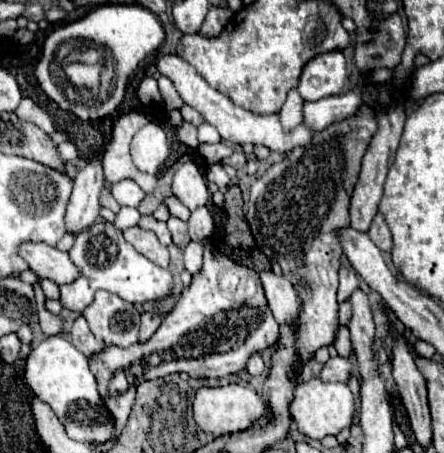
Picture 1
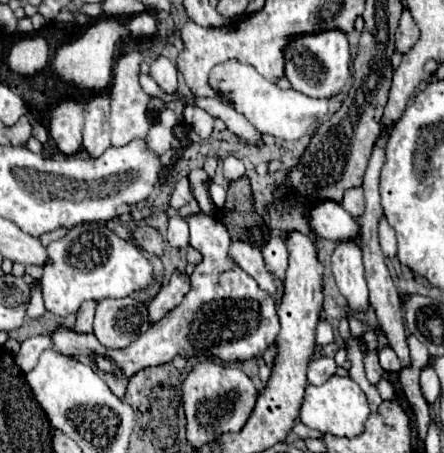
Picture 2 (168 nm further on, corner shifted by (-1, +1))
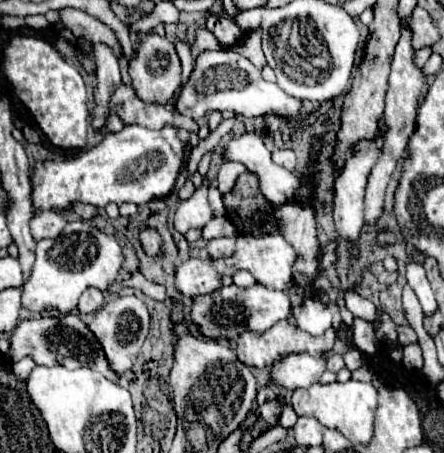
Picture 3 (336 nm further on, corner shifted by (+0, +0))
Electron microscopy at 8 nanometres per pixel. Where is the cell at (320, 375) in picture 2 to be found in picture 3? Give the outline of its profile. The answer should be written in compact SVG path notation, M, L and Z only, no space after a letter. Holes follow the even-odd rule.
M306 352L302 354L286 354L274 360L270 368L272 382L276 386L282 386L286 390L296 390L296 388L308 388L316 384L324 372L326 362L320 358L314 358Z

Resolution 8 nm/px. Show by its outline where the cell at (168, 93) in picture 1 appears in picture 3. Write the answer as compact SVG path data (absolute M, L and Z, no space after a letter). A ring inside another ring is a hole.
M148 34L142 42L140 48L134 52L134 56L128 62L128 72L132 78L132 90L142 102L150 104L166 104L174 92L182 84L182 68L180 68L180 58L174 50L174 44L158 34Z

